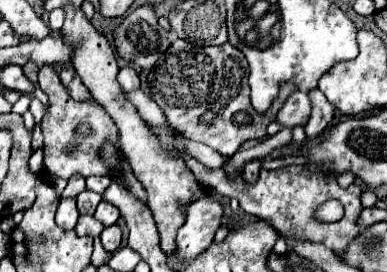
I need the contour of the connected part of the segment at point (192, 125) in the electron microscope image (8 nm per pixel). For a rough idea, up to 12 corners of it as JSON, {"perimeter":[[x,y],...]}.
{"perimeter":[[176,39],[148,73],[176,131],[222,155],[266,137],[248,61]]}

